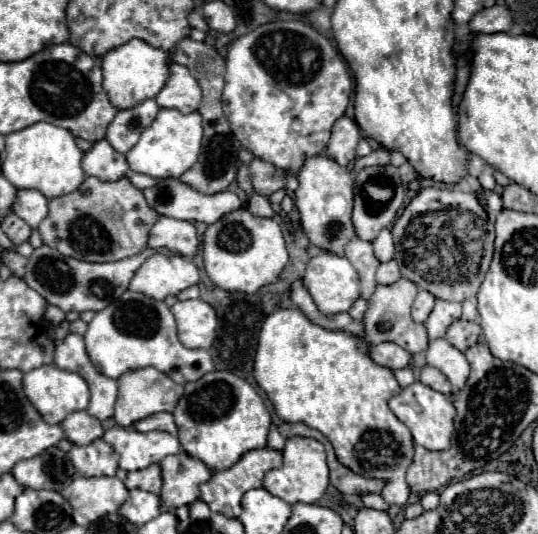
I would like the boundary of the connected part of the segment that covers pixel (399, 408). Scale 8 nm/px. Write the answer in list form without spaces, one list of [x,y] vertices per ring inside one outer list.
[[[416,381],[416,383],[404,387],[402,393],[394,395],[388,405],[390,405],[392,413],[410,429],[410,433],[418,445],[422,445],[430,451],[450,449],[450,441],[454,435],[454,413],[456,413],[450,397]]]

